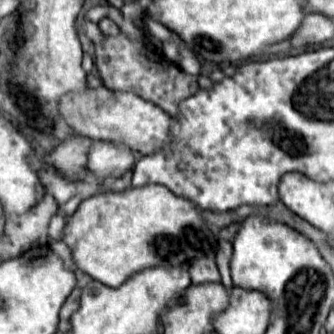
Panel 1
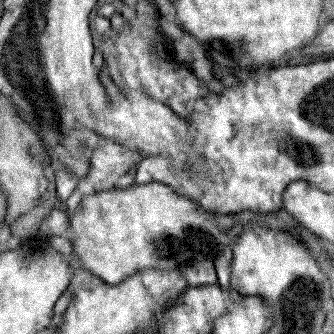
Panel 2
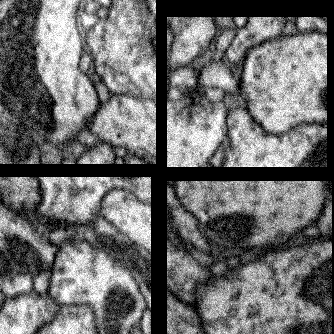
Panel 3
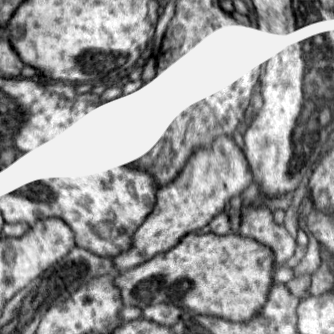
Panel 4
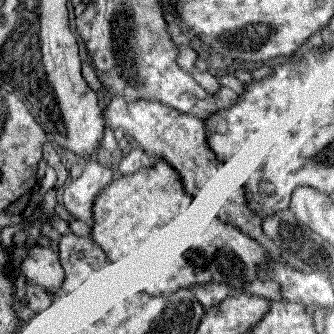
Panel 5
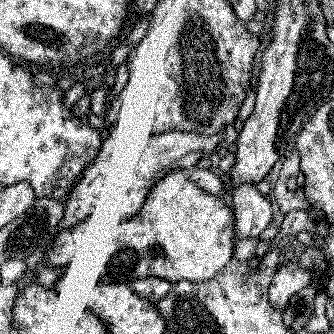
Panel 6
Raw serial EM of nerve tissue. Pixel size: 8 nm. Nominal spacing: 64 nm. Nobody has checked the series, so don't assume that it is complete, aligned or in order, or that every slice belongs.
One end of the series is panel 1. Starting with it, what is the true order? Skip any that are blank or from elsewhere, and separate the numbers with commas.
1, 2, 3, 4, 5, 6

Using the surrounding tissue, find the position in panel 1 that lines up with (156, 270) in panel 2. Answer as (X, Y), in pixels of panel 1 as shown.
(158, 271)

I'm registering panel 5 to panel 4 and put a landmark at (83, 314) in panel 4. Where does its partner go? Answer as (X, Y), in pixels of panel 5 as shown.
(289, 284)

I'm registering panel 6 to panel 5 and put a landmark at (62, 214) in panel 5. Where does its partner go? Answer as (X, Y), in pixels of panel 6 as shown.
(276, 226)

